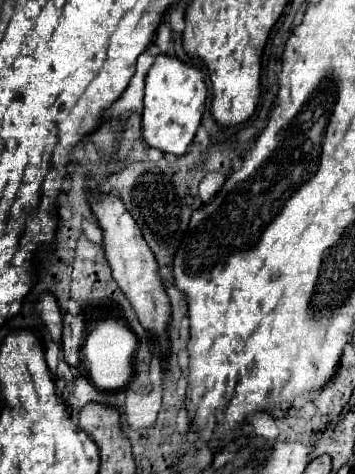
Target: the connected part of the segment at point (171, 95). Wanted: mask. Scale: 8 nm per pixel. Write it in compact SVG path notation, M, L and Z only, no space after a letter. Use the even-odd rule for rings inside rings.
M159 55L145 79L145 109L141 113L143 141L163 153L185 155L201 123L205 99L207 87L203 83L203 73L197 67L183 63L177 57Z

